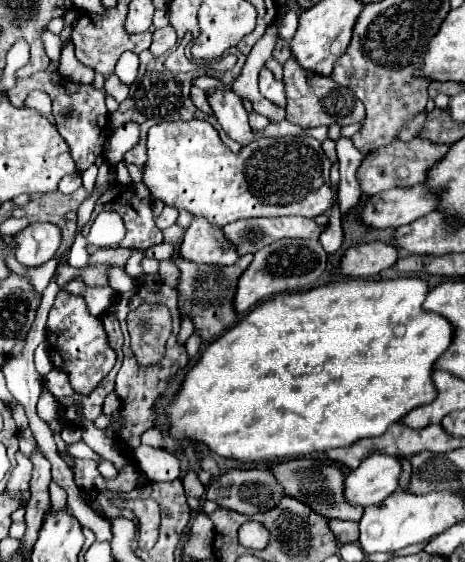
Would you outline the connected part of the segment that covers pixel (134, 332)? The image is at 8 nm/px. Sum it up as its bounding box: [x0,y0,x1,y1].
[127,304,172,364]

